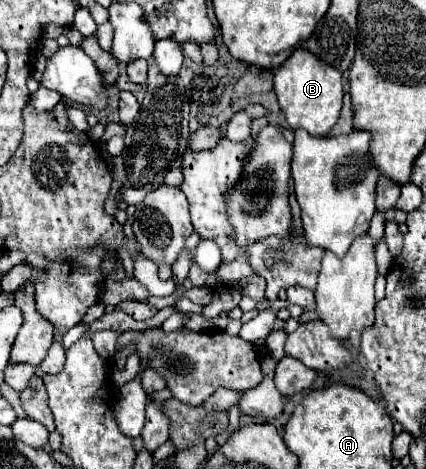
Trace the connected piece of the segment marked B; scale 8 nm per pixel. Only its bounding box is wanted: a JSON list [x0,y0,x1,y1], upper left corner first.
[274,49,342,135]

